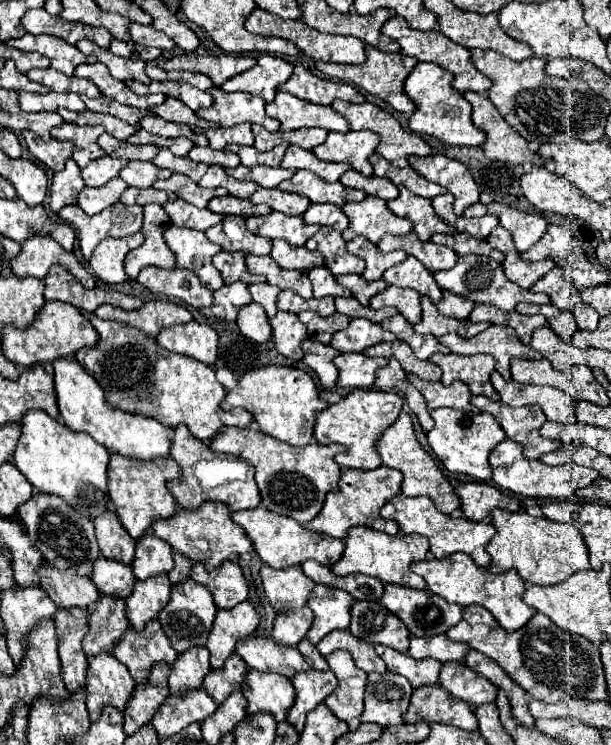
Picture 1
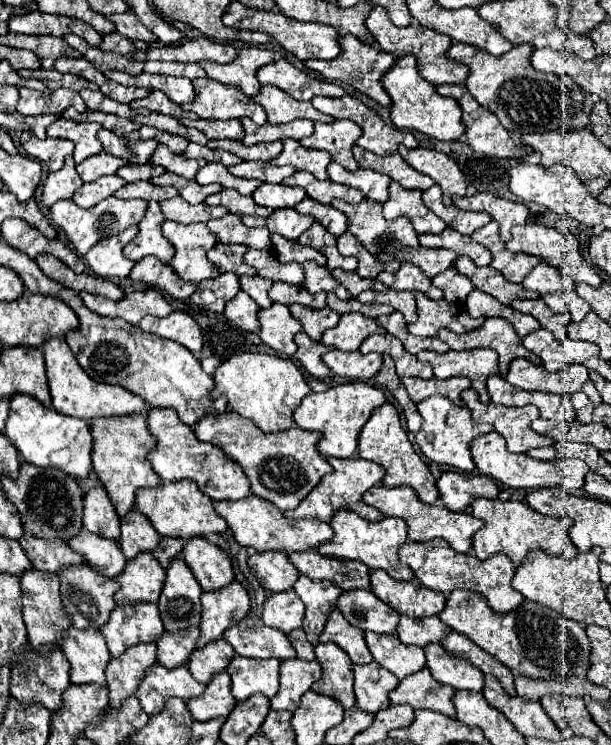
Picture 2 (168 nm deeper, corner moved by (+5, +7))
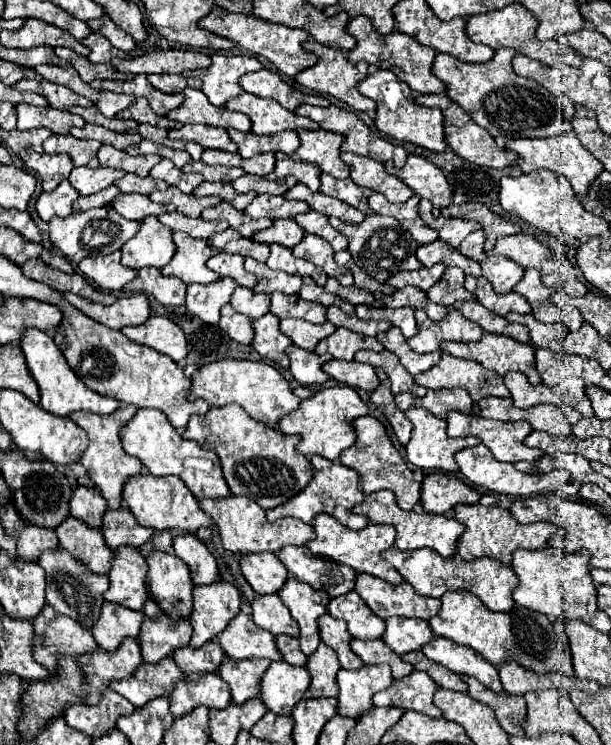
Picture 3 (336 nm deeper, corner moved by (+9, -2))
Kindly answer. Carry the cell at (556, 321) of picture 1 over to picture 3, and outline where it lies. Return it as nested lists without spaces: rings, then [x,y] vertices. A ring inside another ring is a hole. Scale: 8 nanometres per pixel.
[[[507,313],[505,319],[513,321],[513,323],[521,323],[521,325],[525,325],[529,329],[531,347],[535,347],[535,349],[551,349],[553,353],[563,351],[563,339],[569,333],[569,329],[563,323],[545,325],[545,323],[539,323],[531,313],[529,315]]]

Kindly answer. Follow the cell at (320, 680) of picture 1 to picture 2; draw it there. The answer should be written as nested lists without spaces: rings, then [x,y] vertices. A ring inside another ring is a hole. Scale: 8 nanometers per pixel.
[[[285,660],[281,662],[281,688],[279,694],[271,698],[271,710],[289,710],[295,712],[301,696],[319,680],[323,674],[317,660]]]

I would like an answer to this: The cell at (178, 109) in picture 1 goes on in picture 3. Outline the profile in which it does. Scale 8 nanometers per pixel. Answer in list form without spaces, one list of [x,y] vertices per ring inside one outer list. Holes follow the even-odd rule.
[[[137,97],[135,103],[133,103],[129,109],[117,113],[117,117],[119,117],[119,119],[127,119],[127,117],[129,117],[129,119],[133,119],[133,121],[137,121],[137,123],[147,123],[147,125],[167,127],[167,129],[173,129],[175,125],[179,125],[179,123],[171,123],[171,125],[167,123],[167,125],[163,125],[163,119],[165,119],[165,117],[155,115],[153,109],[147,105],[147,101],[145,101],[143,97]]]

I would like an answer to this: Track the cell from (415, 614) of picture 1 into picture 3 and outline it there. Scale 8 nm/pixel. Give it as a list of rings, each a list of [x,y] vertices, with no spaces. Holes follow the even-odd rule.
[[[359,575],[355,581],[355,591],[367,603],[367,607],[381,619],[399,615],[399,617],[417,617],[429,621],[439,613],[441,601],[435,597],[417,595],[409,583],[391,585],[373,575]]]

